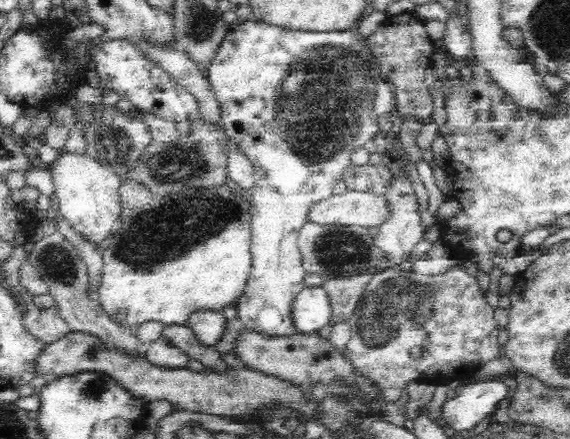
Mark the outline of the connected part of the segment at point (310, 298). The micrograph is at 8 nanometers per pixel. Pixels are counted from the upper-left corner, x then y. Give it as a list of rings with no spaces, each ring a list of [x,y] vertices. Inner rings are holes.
[[[322,285],[305,286],[293,301],[291,315],[300,333],[303,334],[317,334],[327,325],[331,325],[333,304],[327,288]]]

